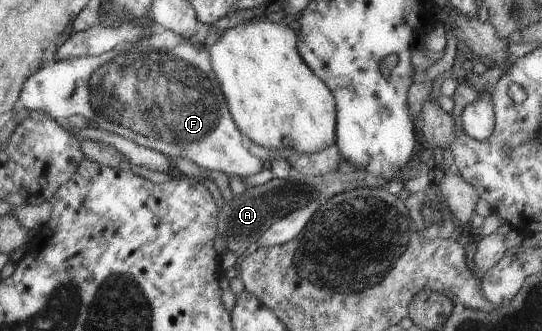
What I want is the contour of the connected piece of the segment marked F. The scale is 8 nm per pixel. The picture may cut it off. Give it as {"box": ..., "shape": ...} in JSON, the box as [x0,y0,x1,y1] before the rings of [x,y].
{"box":[20,35,264,179],"shape":[[[158,35],[158,39],[142,38],[140,42],[117,43],[112,49],[97,56],[78,56],[75,58],[54,60],[47,65],[42,65],[40,69],[37,69],[26,79],[26,83],[22,85],[22,91],[20,91],[20,104],[28,111],[37,110],[38,112],[48,114],[61,126],[66,126],[67,119],[70,116],[80,115],[85,117],[88,121],[94,121],[98,128],[131,139],[139,146],[144,146],[145,148],[163,153],[170,158],[173,156],[185,157],[204,170],[216,170],[224,172],[228,176],[238,175],[238,177],[243,179],[248,175],[258,173],[264,166],[260,159],[252,156],[248,152],[246,148],[247,142],[244,136],[238,131],[234,120],[229,114],[225,97],[219,87],[218,78],[215,77],[214,70],[211,69],[210,54],[208,54],[207,48],[208,47],[203,45],[199,46],[199,43],[174,43],[174,39],[170,39],[170,47],[162,47],[162,35]]]}

